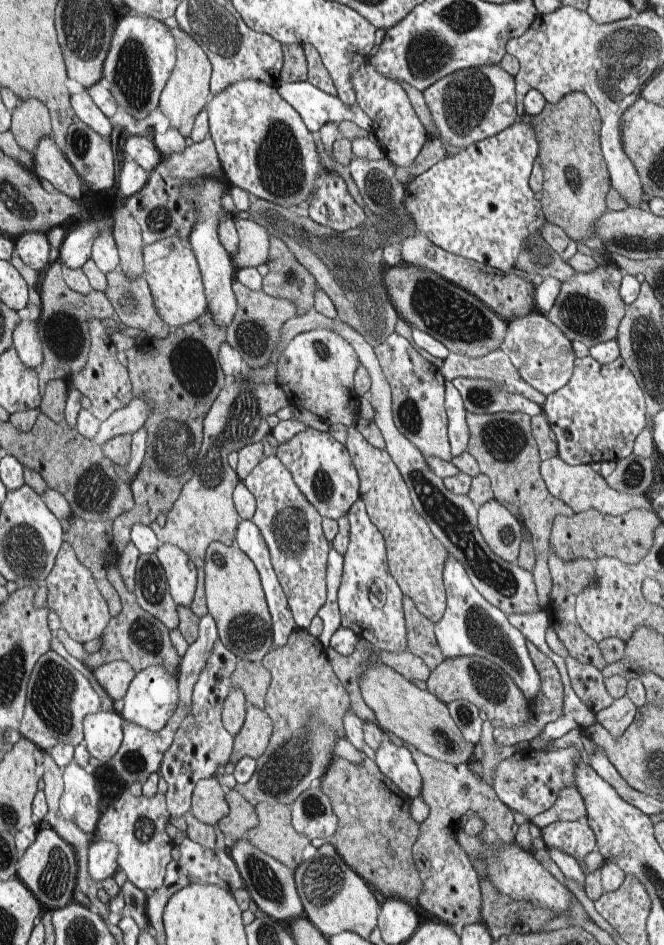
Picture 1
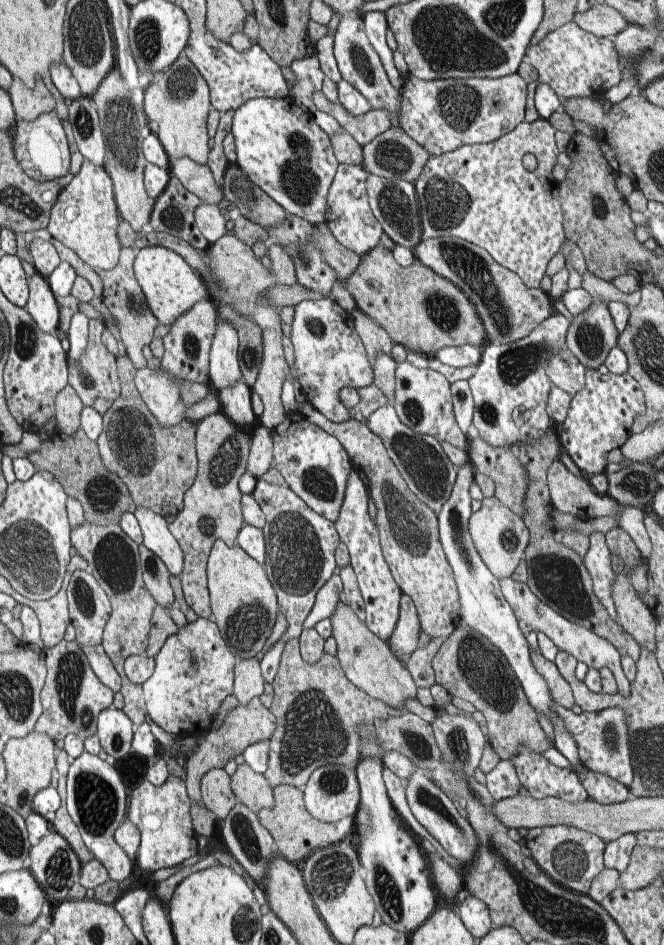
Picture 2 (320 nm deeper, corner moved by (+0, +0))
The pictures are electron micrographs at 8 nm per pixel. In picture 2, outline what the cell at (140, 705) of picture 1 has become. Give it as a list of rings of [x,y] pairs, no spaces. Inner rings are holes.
[[[199,617],[196,622],[187,623],[154,657],[154,671],[142,684],[148,719],[180,738],[200,738],[204,732],[209,733],[220,704],[232,695],[234,659],[212,618]]]

